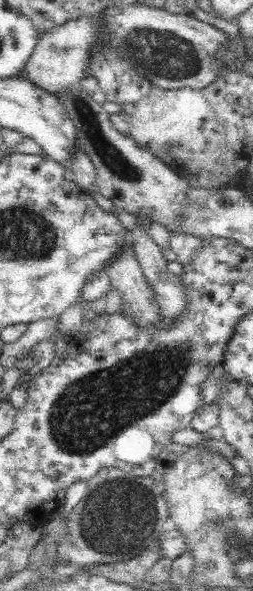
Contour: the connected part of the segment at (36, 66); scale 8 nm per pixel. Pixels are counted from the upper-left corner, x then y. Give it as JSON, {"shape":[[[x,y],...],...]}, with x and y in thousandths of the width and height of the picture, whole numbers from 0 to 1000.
{"shape":[[[340,30],[308,36],[273,36],[249,44],[194,49],[154,61],[154,68],[126,86],[123,96],[75,124],[119,135],[134,144],[221,159],[261,151],[285,140],[308,140],[332,130],[340,103],[352,100],[356,83],[387,63],[387,54],[364,47],[364,37]]]}

